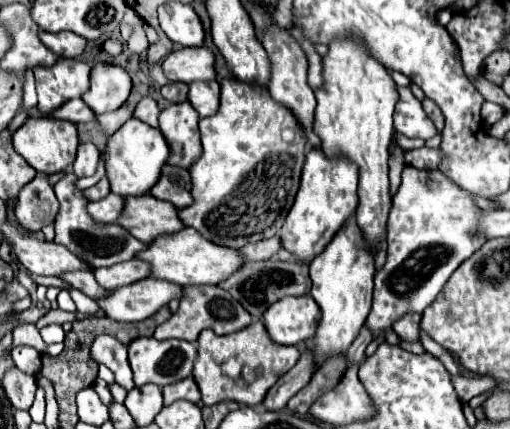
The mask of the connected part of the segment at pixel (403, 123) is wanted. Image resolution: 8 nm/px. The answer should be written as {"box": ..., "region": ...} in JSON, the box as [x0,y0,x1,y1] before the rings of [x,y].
{"box":[393,87,437,139],"region":[[[399,87],[399,101],[393,113],[393,127],[405,137],[429,139],[437,135],[435,125],[425,115],[421,103],[413,97],[409,87]]]}

